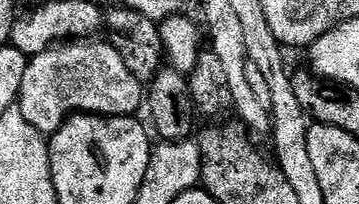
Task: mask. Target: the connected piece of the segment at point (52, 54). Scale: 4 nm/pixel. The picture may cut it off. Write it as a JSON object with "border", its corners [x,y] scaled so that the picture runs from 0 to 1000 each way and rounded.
{"border":[[[192,196],[145,225],[128,255],[86,270],[72,373],[61,373],[61,431],[50,485],[56,559],[84,588],[92,627],[125,667],[142,667],[217,559],[287,559],[304,578],[354,578],[387,564],[407,500],[404,407],[387,402],[351,324],[351,294],[326,255],[309,201]]]}

